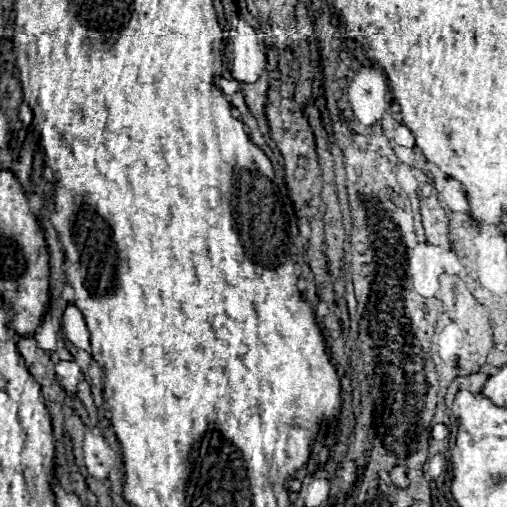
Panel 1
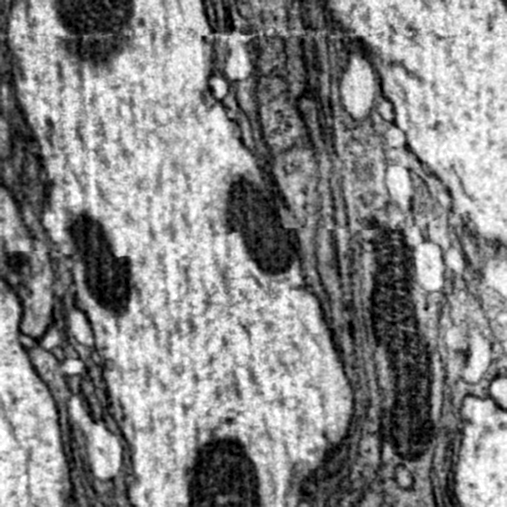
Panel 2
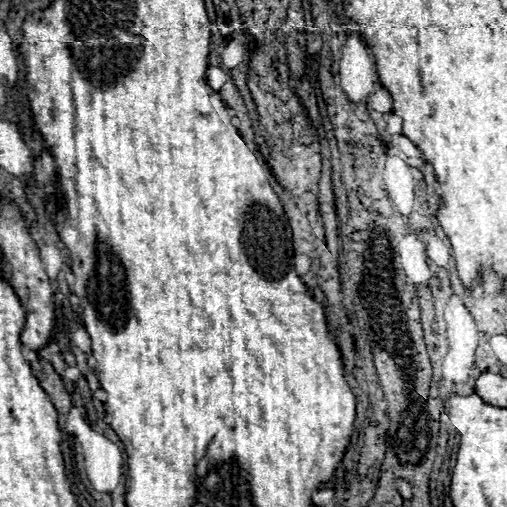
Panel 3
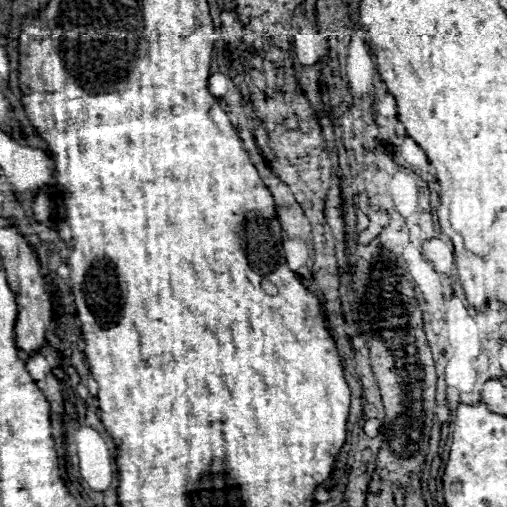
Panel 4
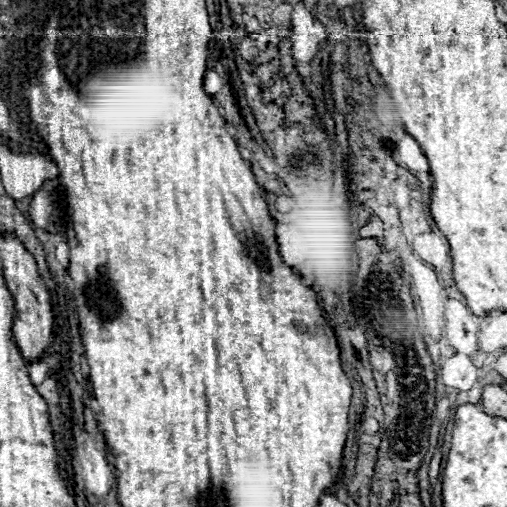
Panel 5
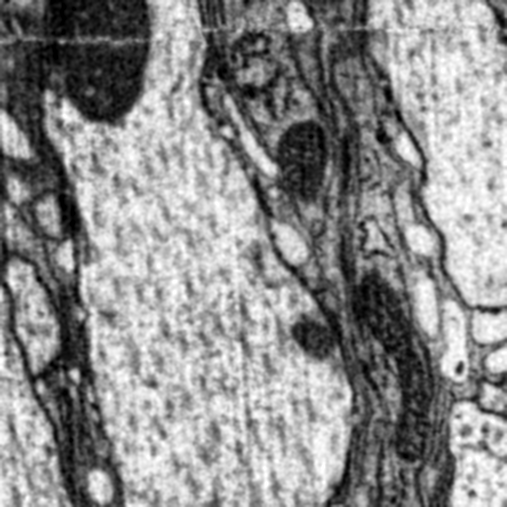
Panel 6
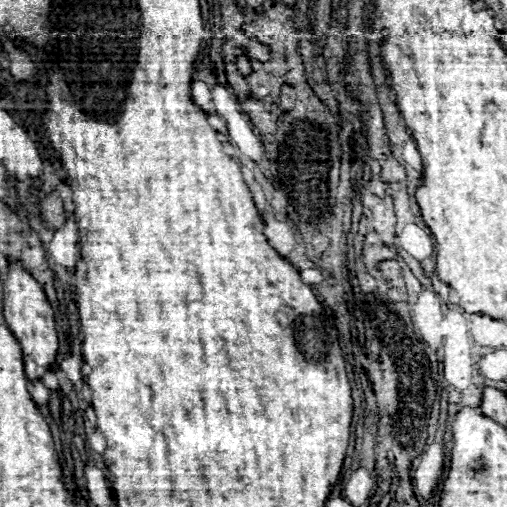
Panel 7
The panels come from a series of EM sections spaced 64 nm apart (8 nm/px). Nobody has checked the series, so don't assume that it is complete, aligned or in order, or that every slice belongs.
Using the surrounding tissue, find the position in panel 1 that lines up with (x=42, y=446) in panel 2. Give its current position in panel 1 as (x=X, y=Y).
(x=36, y=447)

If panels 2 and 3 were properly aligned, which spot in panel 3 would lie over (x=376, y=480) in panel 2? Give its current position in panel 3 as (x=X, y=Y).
(x=376, y=488)

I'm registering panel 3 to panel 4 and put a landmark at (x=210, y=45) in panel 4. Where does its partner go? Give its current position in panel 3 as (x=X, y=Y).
(x=204, y=38)

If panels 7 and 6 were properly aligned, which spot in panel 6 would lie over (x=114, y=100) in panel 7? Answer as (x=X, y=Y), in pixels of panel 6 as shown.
(x=118, y=106)

